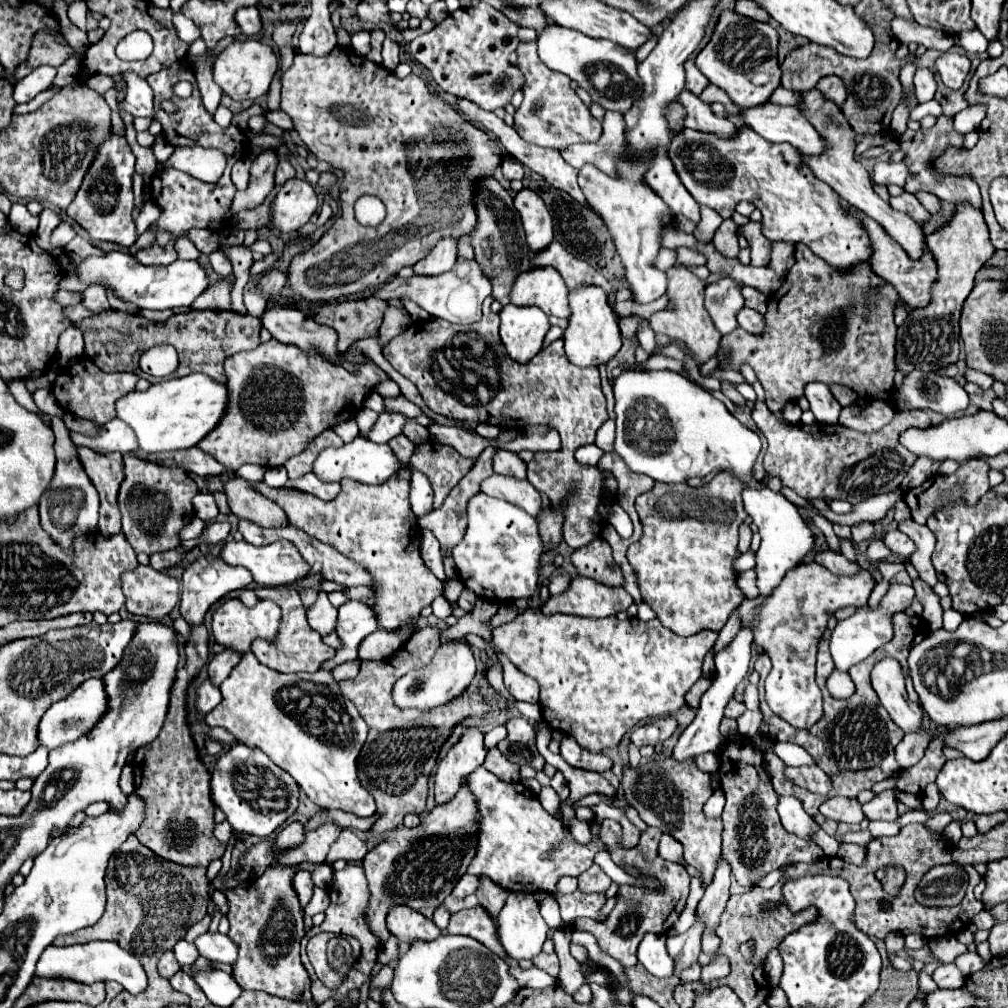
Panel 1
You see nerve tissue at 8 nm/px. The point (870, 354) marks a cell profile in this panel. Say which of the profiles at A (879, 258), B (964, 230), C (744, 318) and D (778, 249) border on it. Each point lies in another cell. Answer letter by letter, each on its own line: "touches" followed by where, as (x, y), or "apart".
A: touches (886, 281)
B: touches (895, 349)
C: touches (754, 332)
D: touches (794, 259)

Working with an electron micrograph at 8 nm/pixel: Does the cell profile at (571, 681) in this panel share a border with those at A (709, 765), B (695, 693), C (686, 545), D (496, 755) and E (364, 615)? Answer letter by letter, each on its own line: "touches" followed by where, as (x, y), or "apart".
A: apart
B: touches (687, 692)
C: touches (680, 634)
D: apart
E: apart

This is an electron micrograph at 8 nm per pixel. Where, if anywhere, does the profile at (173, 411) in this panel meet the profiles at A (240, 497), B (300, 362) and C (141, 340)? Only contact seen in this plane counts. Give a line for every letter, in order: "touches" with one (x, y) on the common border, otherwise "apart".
A: apart
B: touches (221, 419)
C: touches (200, 372)

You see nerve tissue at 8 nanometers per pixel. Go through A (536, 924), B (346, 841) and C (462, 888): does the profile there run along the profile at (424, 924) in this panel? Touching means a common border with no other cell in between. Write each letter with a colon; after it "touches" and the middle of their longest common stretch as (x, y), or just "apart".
A: apart
B: apart
C: apart

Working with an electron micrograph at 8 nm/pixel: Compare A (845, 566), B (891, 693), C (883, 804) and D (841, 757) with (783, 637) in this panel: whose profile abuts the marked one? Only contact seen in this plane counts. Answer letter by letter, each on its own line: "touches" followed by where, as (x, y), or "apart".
A: touches (834, 572)
B: apart
C: apart
D: touches (796, 726)

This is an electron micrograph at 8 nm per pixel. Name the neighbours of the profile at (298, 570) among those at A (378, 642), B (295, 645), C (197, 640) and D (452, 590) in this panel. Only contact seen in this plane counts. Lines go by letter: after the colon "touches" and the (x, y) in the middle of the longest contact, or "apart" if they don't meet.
A: apart
B: touches (265, 586)
C: apart
D: apart

